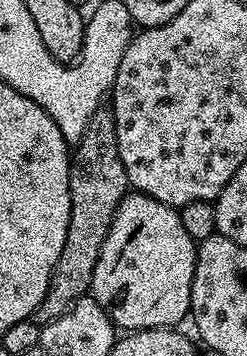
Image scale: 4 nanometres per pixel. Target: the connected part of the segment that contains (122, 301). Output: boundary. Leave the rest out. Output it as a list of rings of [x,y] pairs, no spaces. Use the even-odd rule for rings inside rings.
[[[132,191],[117,206],[109,234],[101,246],[97,266],[93,270],[90,295],[107,312],[116,329],[140,332],[146,328],[175,328],[188,319],[195,273],[197,242],[189,238],[176,209],[157,202],[143,192]]]

